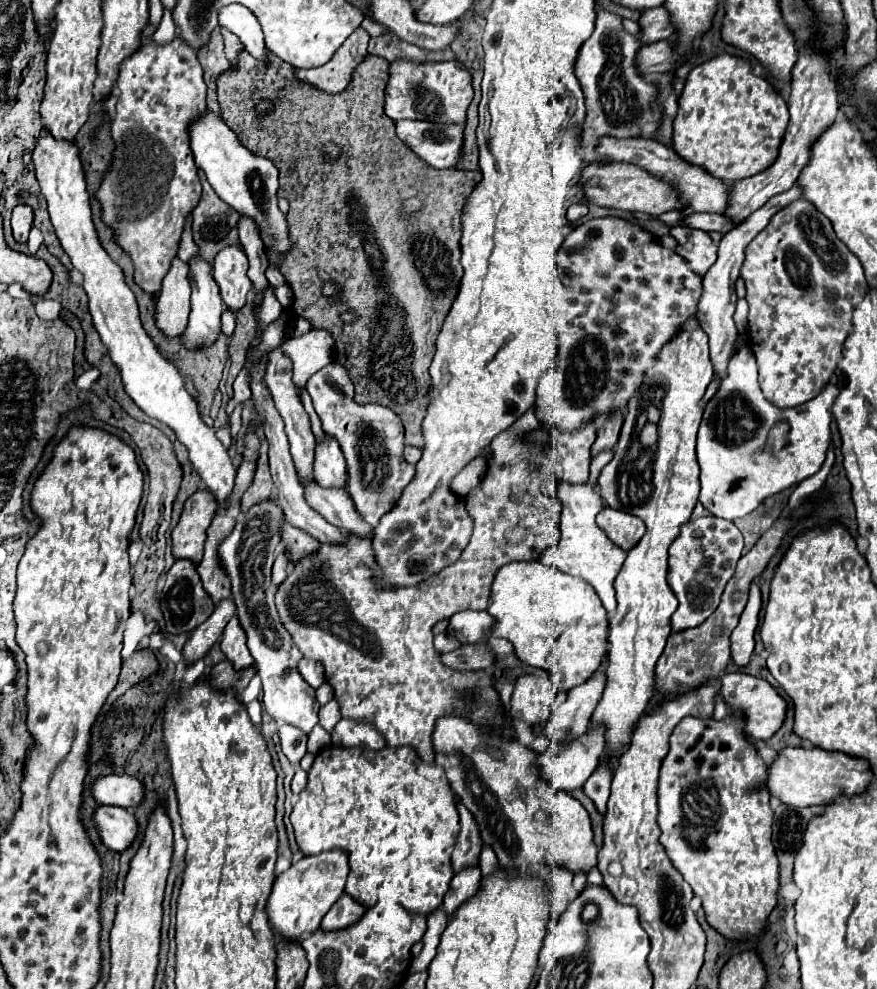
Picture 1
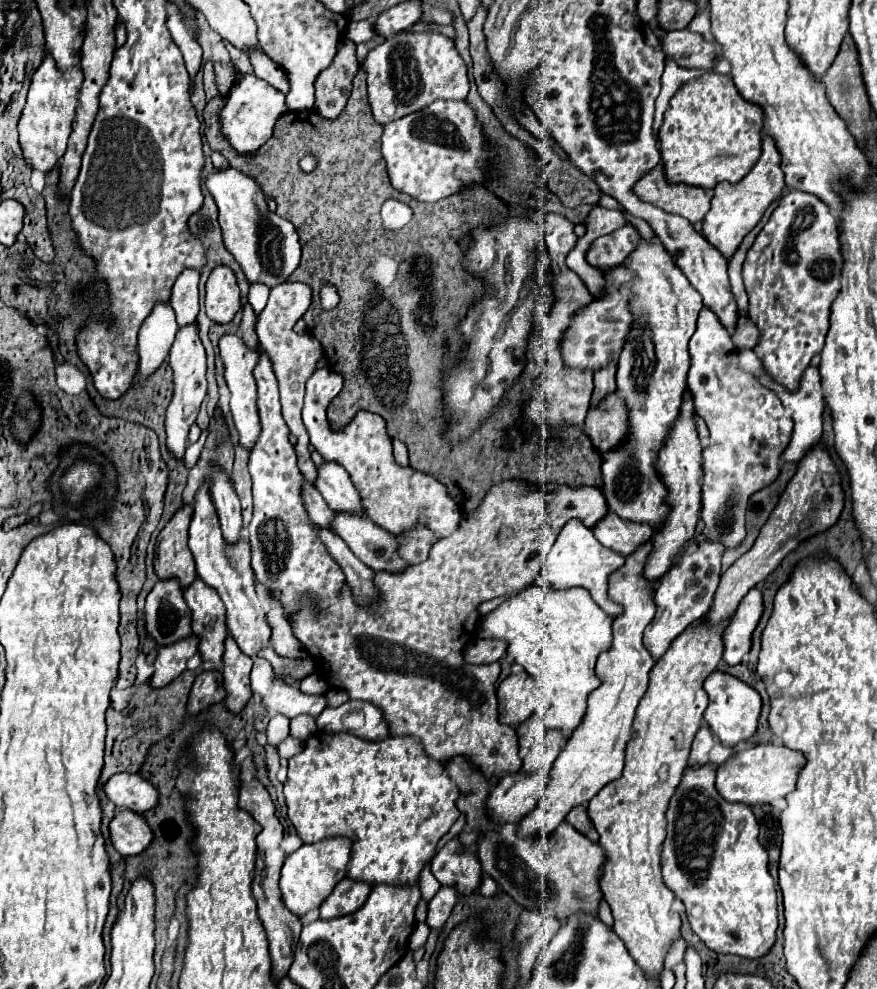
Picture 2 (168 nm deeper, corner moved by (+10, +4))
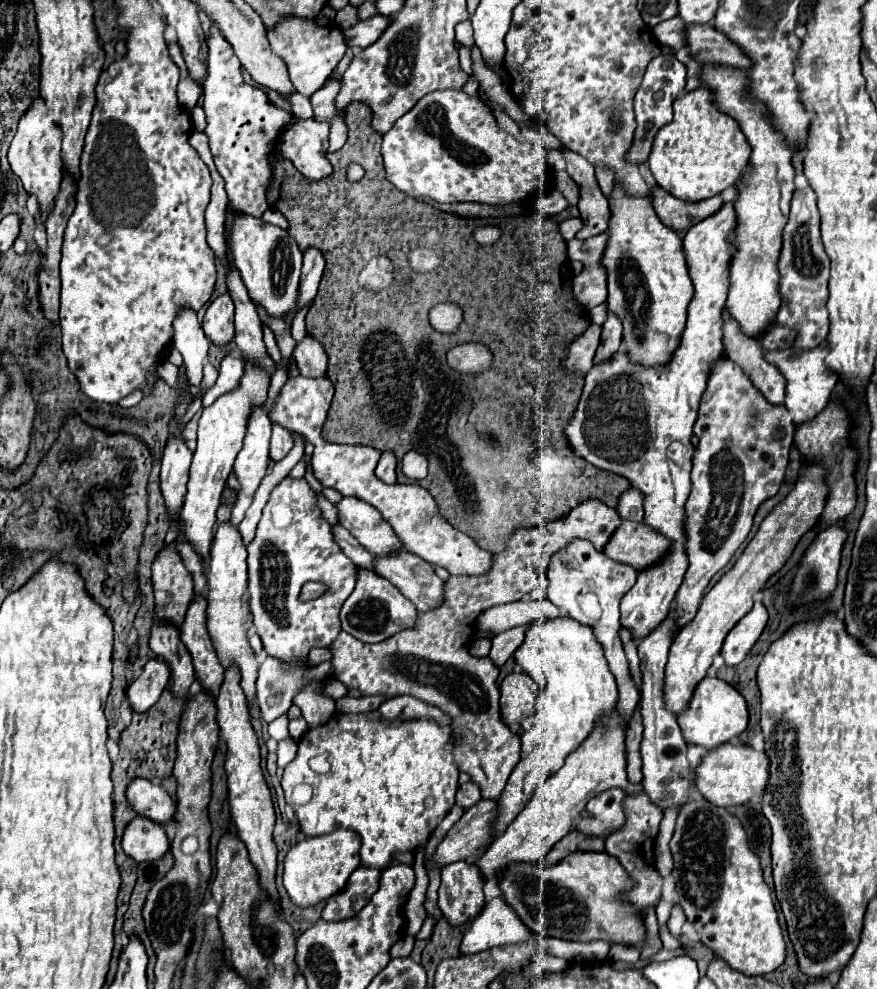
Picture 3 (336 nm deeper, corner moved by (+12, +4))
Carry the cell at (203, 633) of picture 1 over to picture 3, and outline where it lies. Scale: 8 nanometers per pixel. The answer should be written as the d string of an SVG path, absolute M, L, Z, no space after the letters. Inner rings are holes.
M151 658L141 676L129 684L127 688L127 700L135 712L149 710L161 696L161 692L167 688L171 680L171 670L165 660Z

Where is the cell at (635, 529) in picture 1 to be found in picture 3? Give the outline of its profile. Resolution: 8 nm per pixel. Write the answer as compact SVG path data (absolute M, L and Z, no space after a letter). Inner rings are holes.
M623 520L623 524L619 524L615 530L615 536L611 536L611 540L605 544L603 552L617 562L643 570L655 560L661 560L669 546L671 542L665 536L659 536L659 532L643 522Z

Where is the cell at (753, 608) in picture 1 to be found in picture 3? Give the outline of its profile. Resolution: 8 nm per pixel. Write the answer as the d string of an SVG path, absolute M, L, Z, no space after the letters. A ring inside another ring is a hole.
M755 600L755 606L751 608L751 612L745 614L725 638L721 656L725 658L727 666L735 666L747 656L751 646L761 636L765 624L767 624L767 610L761 600Z

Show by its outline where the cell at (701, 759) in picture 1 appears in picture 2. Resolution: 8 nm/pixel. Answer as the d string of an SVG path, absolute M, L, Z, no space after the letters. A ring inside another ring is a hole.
M705 764L705 766L693 766L689 768L685 774L683 774L683 780L681 784L677 786L673 798L671 798L671 804L667 808L667 838L665 838L665 844L663 844L663 880L665 884L669 886L669 890L673 890L673 894L677 898L681 898L681 902L685 904L685 910L687 910L687 918L689 918L689 924L691 924L691 930L703 940L703 944L713 950L713 952L719 952L719 954L735 954L735 956L741 956L741 958L761 958L765 956L771 946L775 944L775 930L777 930L777 894L775 894L775 882L769 874L769 868L767 868L767 850L759 844L757 836L759 836L759 824L757 824L757 818L753 816L751 808L745 806L745 804L733 804L733 802L727 802L723 800L717 790L715 790L715 770L717 766L713 764Z

